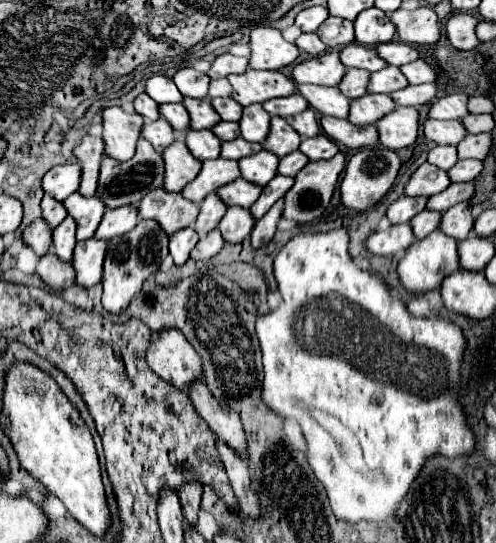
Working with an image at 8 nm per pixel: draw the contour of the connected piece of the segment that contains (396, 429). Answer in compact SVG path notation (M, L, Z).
M334 229L334 231L328 231L328 233L320 233L320 235L296 235L294 239L290 239L282 251L278 253L276 261L274 261L274 277L278 281L278 289L280 289L280 295L282 295L282 303L276 311L268 313L268 315L262 315L258 321L256 321L256 333L258 333L258 339L260 339L260 347L262 347L262 355L264 355L264 391L262 391L262 399L266 401L266 405L276 411L278 415L282 415L284 419L294 419L300 423L302 431L304 431L304 437L306 441L310 441L310 467L314 471L314 475L318 477L318 481L322 481L322 485L326 487L326 493L328 493L328 499L330 499L330 507L334 511L334 515L338 519L344 519L348 523L358 523L358 521L386 521L388 517L394 515L394 509L398 509L398 501L402 501L402 497L408 493L414 477L418 475L418 471L422 469L422 465L426 463L428 457L432 455L444 455L448 459L454 459L454 457L460 457L462 453L470 453L474 451L476 447L476 441L474 441L474 433L472 429L468 427L466 423L466 415L464 411L460 409L460 403L458 403L458 395L460 395L460 383L458 383L458 375L460 375L460 357L462 357L462 345L464 345L464 337L462 337L462 329L456 327L454 323L446 321L446 319L414 319L408 315L406 307L400 303L400 301L394 301L390 297L390 287L380 279L380 275L374 275L374 273L368 273L368 271L360 271L354 263L352 263L352 257L348 255L348 233L346 229Z

